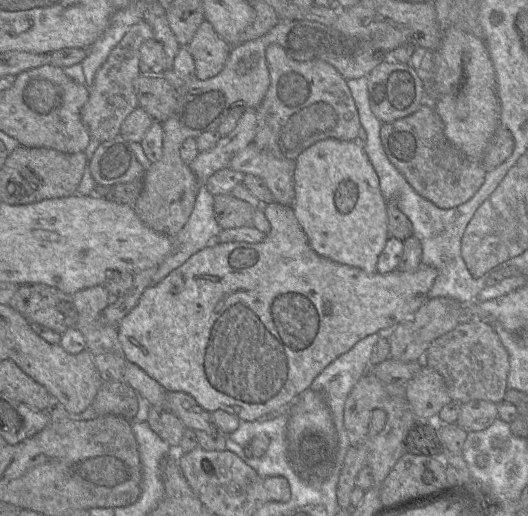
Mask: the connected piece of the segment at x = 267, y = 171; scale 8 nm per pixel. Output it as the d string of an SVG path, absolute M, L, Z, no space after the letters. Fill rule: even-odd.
M254 143L237 153L228 168L261 178L275 202L292 206L295 199L294 171L296 160L278 159Z

